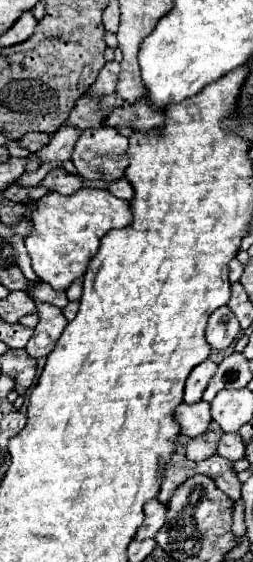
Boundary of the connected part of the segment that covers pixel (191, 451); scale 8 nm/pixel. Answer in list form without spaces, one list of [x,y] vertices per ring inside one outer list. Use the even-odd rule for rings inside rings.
[[[212,422],[210,432],[206,432],[206,436],[200,436],[198,440],[190,440],[188,448],[186,448],[186,458],[192,462],[202,462],[210,456],[216,454],[218,450],[218,442],[224,436],[222,428],[218,428],[218,424]]]

